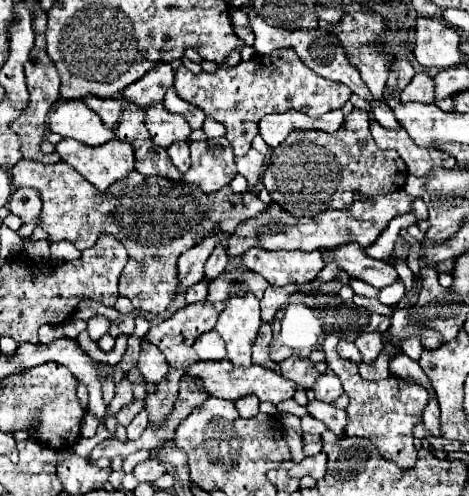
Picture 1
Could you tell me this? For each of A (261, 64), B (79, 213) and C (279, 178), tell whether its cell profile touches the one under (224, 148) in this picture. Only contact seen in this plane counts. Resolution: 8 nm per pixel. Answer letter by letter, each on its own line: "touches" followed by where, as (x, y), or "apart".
A: touches (231, 146)
B: touches (201, 189)
C: apart

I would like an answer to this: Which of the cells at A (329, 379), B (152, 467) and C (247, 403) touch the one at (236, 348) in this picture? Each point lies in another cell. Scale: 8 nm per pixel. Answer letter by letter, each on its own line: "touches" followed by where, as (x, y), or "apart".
A: apart
B: apart
C: apart

